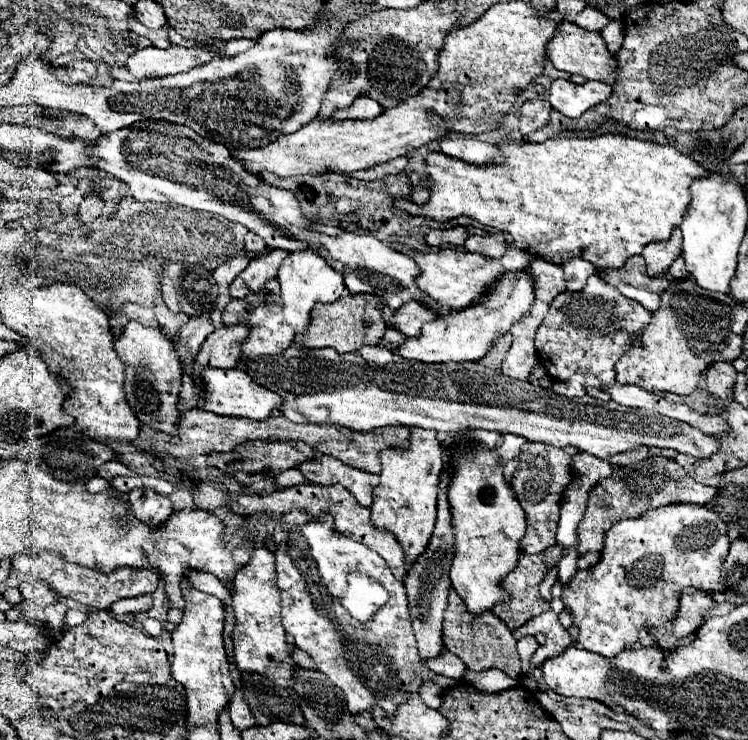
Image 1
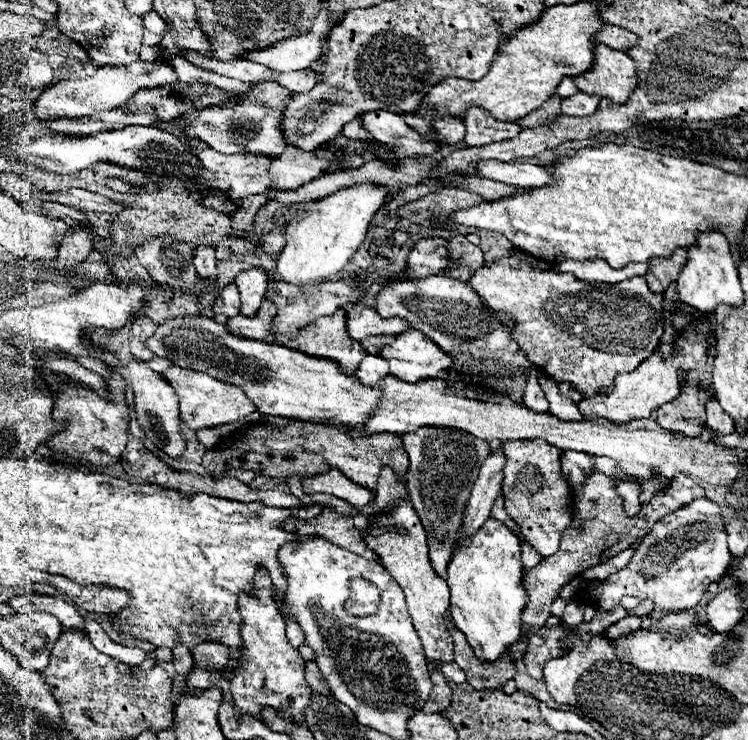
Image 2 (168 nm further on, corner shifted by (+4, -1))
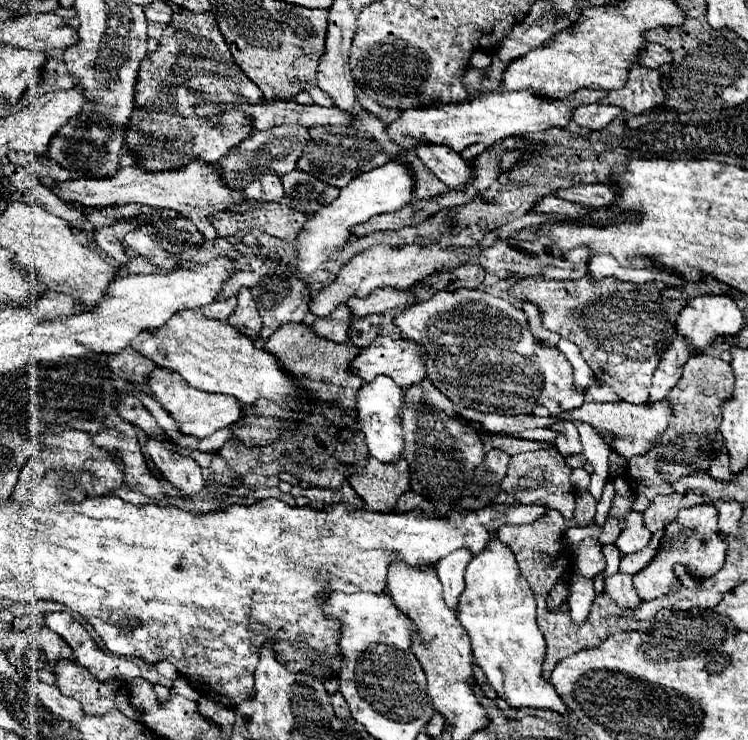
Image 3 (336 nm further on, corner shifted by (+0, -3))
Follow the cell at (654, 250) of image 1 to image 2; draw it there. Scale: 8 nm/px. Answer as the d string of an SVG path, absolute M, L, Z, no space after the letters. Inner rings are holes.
M676 249L670 257L666 259L652 259L650 265L652 269L646 273L646 281L650 291L654 293L664 293L672 281L680 275L680 269L686 263L686 249Z

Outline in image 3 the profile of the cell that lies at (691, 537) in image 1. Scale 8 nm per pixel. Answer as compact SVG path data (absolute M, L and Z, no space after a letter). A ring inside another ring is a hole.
M700 503L686 507L678 513L678 517L664 527L664 535L654 559L634 575L634 587L642 601L652 601L664 597L668 593L680 591L680 577L674 573L674 565L684 565L686 573L692 579L712 577L720 571L726 559L726 541L718 529L718 511L710 503Z

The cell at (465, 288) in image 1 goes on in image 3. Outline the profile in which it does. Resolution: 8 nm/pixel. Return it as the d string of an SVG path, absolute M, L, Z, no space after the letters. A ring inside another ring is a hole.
M582 277L576 281L554 281L554 279L520 279L510 287L510 295L516 301L528 301L534 303L542 313L542 325L548 331L558 333L560 337L576 343L580 349L580 355L586 359L590 369L596 373L596 379L624 399L632 403L646 403L648 401L648 389L652 383L652 375L658 367L662 351L672 343L674 331L676 331L676 317L680 307L684 307L684 301L680 299L666 299L660 295L664 289L664 283L624 283L618 279L602 279L600 283Z

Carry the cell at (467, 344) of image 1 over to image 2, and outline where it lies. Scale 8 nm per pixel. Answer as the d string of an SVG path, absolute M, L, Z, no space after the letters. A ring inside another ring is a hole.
M406 329L396 335L390 345L380 349L378 355L390 363L390 375L406 383L434 379L452 365L452 357L442 353L438 345L416 329Z

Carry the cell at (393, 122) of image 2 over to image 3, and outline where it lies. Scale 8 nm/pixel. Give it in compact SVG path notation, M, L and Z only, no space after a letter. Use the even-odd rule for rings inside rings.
M416 143L414 153L448 187L464 187L464 183L468 183L468 163L450 147Z

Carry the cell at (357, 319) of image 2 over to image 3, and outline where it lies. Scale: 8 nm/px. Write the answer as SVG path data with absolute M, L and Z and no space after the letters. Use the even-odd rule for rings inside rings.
M344 305L344 307L338 307L332 315L324 319L316 319L312 323L312 329L316 331L316 335L324 335L324 339L332 339L336 343L348 343L352 321L354 321L352 311L348 305Z

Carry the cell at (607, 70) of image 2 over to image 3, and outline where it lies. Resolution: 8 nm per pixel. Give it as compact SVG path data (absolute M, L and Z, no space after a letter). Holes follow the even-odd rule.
M632 65L628 69L628 79L622 89L612 89L598 103L616 105L630 113L646 113L664 101L664 91L660 89L660 73L642 65Z

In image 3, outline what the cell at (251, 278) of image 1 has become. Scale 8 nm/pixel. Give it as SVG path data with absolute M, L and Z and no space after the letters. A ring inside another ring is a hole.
M248 287L240 289L240 293L238 293L238 309L230 315L228 323L232 323L232 327L238 327L240 331L244 331L244 335L248 335L250 339L258 339L262 319L260 319L260 313L256 309L256 303L254 303L252 293L250 293Z

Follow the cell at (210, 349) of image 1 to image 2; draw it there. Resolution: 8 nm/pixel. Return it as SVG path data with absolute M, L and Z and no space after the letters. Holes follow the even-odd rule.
M264 299L262 307L256 317L232 317L226 321L226 327L236 333L238 337L248 337L248 339L268 339L268 325L272 323L272 317L276 315L276 305L272 301Z

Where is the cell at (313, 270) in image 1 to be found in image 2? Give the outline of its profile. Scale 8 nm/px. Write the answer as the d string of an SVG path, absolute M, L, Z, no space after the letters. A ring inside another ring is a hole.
M358 183L326 195L308 209L298 211L286 225L286 245L278 255L278 273L284 281L294 285L318 285L332 281L344 269L352 253L364 243L366 231L374 213L390 197L388 185Z

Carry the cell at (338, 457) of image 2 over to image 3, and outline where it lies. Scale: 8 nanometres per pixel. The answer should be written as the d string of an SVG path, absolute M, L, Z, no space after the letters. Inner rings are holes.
M368 457L360 473L348 477L352 489L364 499L368 511L390 513L402 493L410 489L408 463L400 457L396 463L382 463Z

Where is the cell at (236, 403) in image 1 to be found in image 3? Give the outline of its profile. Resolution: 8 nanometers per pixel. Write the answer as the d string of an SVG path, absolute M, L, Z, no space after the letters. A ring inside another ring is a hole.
M156 367L150 373L148 385L150 385L152 395L176 419L178 429L186 435L194 435L198 439L204 439L204 437L212 435L214 431L236 423L236 419L242 417L242 403L236 401L232 395L216 395L216 393L206 393L206 391L194 389L184 379L180 379L180 375L176 375L174 371L168 371L164 367Z

